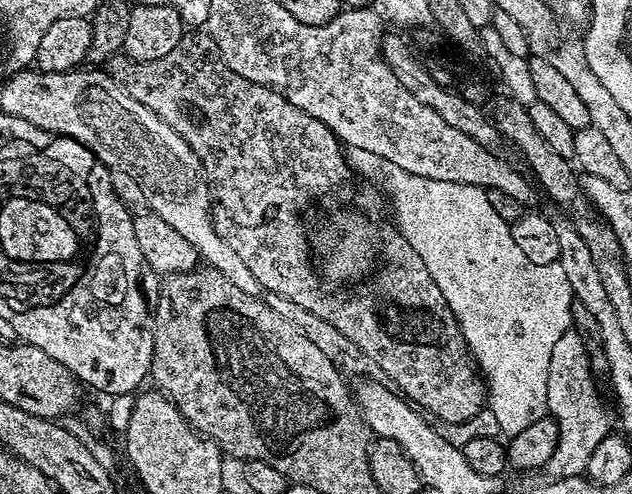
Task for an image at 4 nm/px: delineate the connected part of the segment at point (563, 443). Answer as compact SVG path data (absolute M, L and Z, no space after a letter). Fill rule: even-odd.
M569 330L554 342L554 351L550 354L550 370L546 378L546 398L548 399L547 415L558 422L558 450L554 450L554 458L550 458L546 472L549 477L584 476L588 471L590 454L598 447L598 442L613 431L614 412L604 405L600 392L596 389L596 380L592 377L592 364L588 361L588 348L576 330Z

